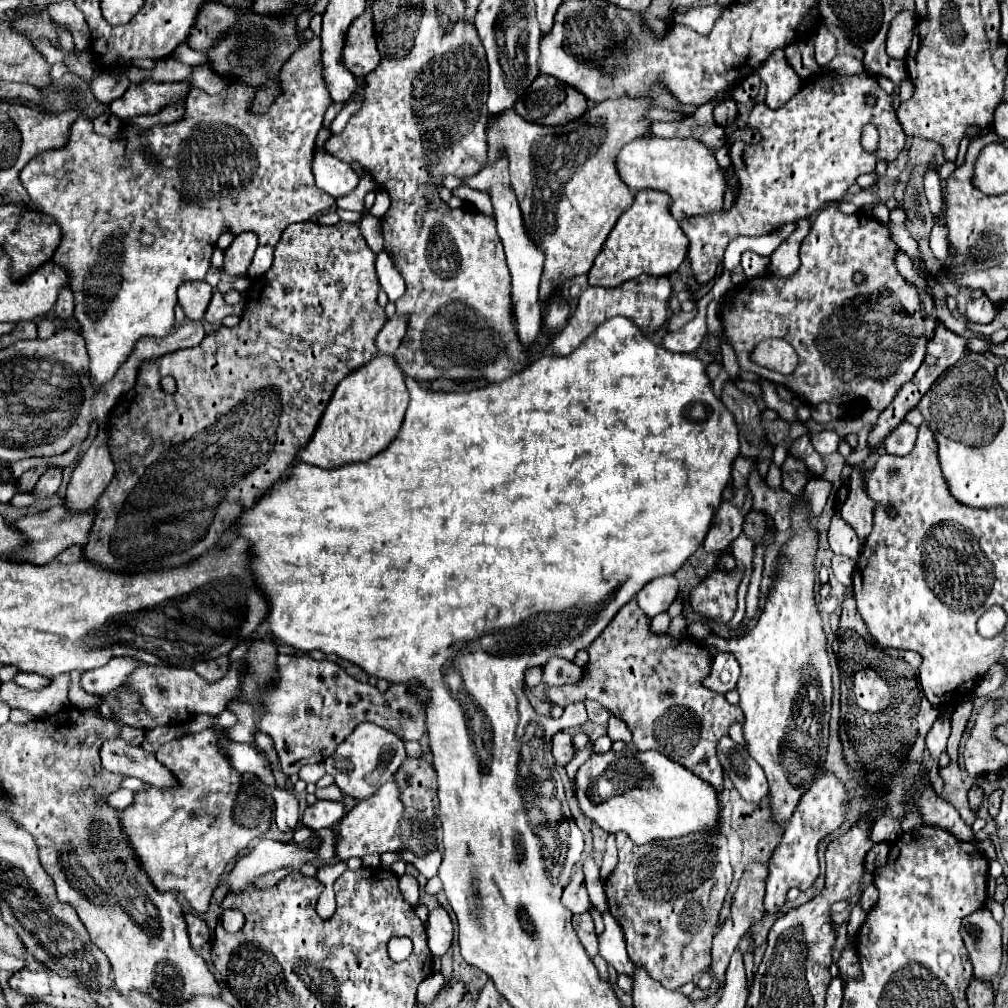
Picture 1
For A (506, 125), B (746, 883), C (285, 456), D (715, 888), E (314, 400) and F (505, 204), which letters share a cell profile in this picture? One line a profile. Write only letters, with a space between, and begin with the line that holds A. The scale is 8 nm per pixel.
A
B
C E
D
F

